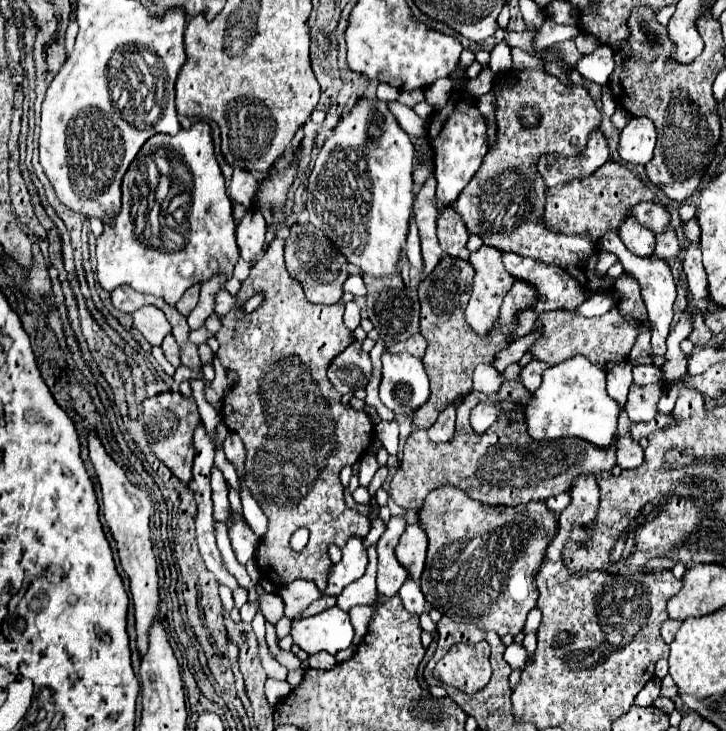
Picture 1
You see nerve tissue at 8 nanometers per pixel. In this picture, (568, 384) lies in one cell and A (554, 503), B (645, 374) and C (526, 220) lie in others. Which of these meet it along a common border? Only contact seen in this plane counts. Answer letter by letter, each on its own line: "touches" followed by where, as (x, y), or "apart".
A: apart
B: apart
C: apart

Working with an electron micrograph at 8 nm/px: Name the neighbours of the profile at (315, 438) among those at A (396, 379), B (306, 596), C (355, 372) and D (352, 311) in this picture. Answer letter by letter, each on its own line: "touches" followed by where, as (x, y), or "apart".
A: apart
B: touches (304, 579)
C: touches (329, 365)
D: touches (343, 320)

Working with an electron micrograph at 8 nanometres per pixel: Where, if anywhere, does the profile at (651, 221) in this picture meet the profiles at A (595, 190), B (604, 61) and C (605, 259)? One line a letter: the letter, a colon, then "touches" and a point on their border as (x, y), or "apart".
A: touches (637, 203)
B: apart
C: apart

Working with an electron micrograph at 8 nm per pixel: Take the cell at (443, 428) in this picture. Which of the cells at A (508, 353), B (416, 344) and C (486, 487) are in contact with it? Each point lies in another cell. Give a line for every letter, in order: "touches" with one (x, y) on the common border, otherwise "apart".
A: apart
B: apart
C: touches (454, 427)

